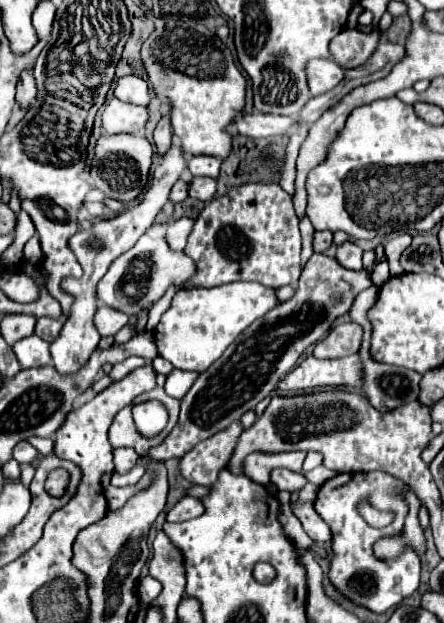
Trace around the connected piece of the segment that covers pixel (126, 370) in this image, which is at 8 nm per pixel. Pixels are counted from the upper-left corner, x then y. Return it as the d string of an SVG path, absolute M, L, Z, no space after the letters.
M126 358L124 362L114 364L114 368L112 368L112 372L110 372L108 376L110 376L112 380L122 380L126 374L130 374L134 368L138 368L138 366L142 366L142 364L146 364L144 358Z

